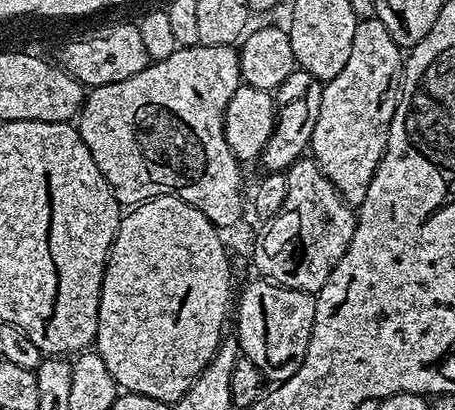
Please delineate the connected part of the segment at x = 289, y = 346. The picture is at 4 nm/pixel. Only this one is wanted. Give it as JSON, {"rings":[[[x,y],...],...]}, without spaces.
{"rings":[[[271,280],[259,281],[250,283],[241,296],[239,293],[234,308],[234,337],[240,343],[241,355],[249,358],[267,381],[269,378],[272,384],[279,384],[290,380],[290,376],[302,368],[302,360],[306,360],[306,348],[310,348],[314,328],[316,300],[301,290],[278,286]]]}

